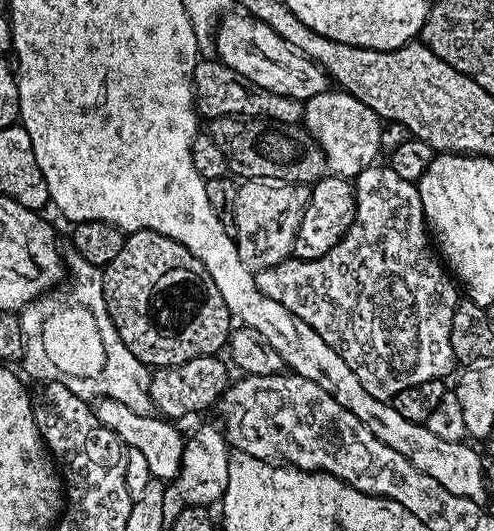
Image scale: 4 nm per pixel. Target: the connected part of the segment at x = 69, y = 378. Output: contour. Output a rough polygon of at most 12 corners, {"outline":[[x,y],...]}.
{"outline":[[65,256],[66,292],[23,336],[82,399],[151,414],[151,372],[120,341],[103,268]]}

